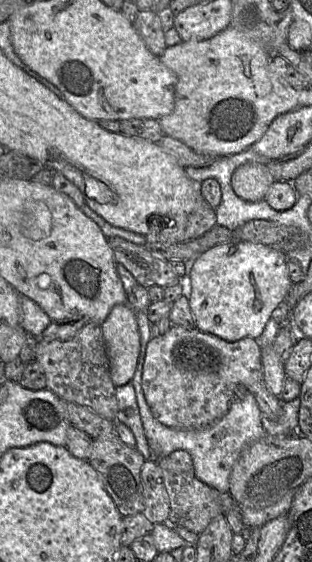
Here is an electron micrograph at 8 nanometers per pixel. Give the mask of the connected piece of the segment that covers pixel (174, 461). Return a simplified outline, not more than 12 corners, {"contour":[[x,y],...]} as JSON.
{"contour":[[176,450],[156,461],[170,525],[200,535],[238,505]]}

